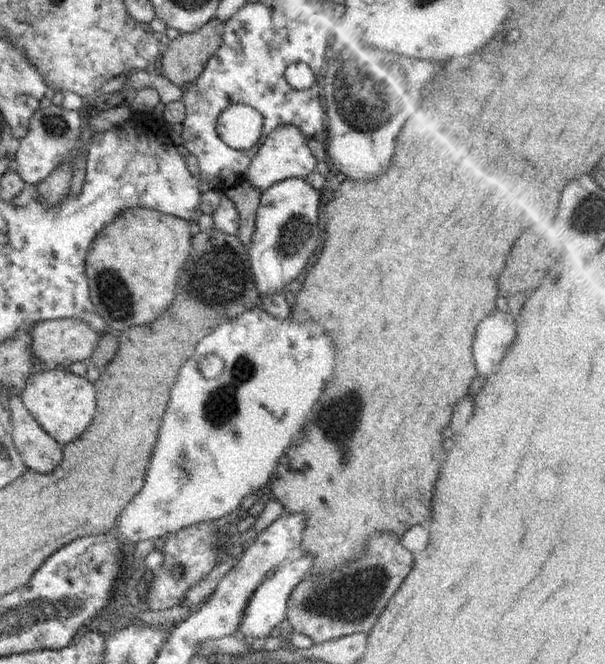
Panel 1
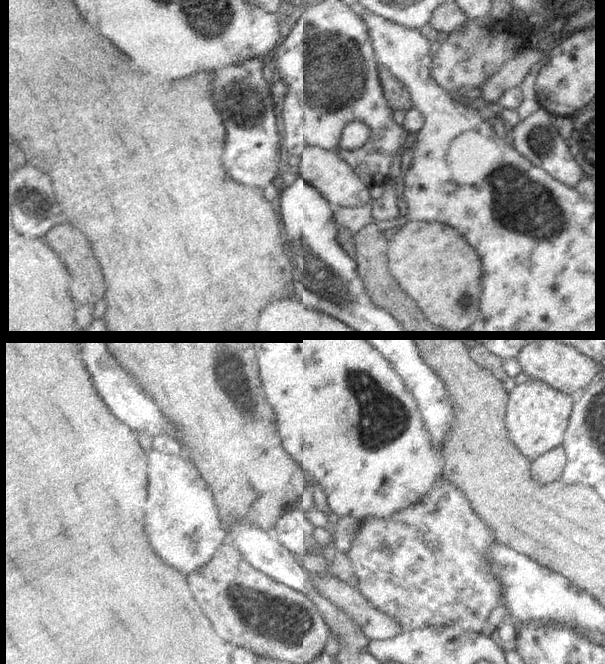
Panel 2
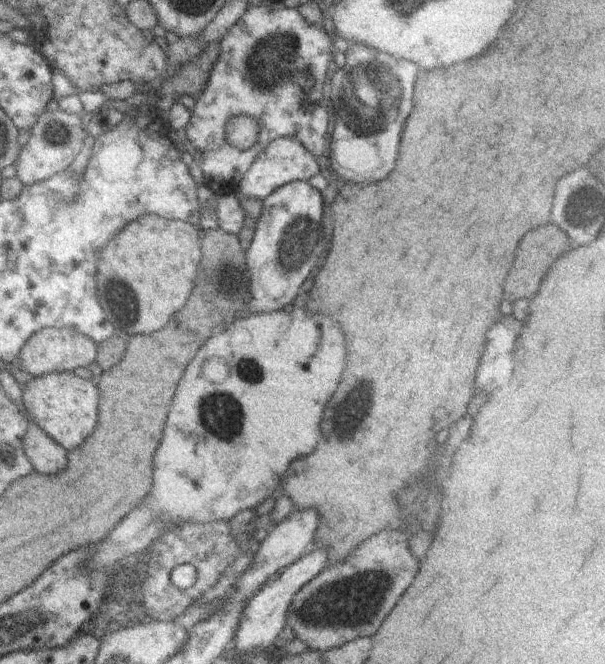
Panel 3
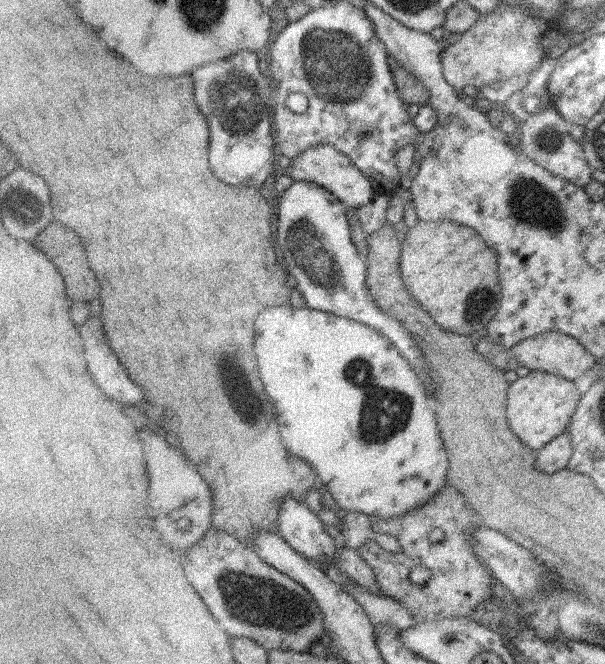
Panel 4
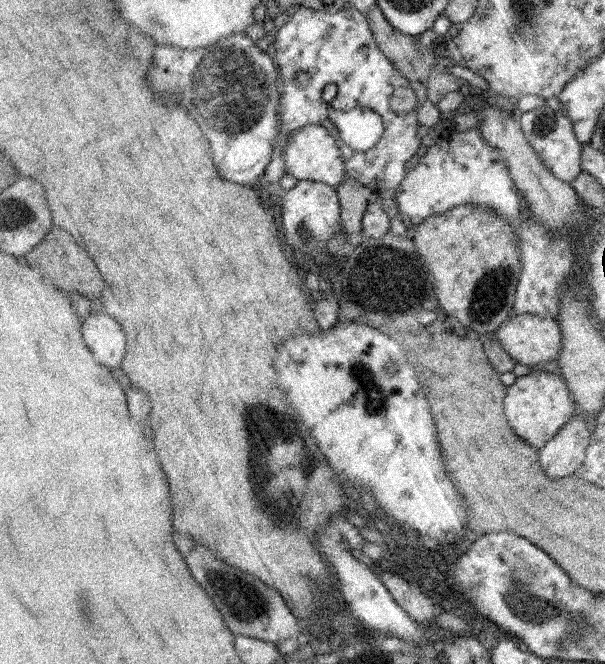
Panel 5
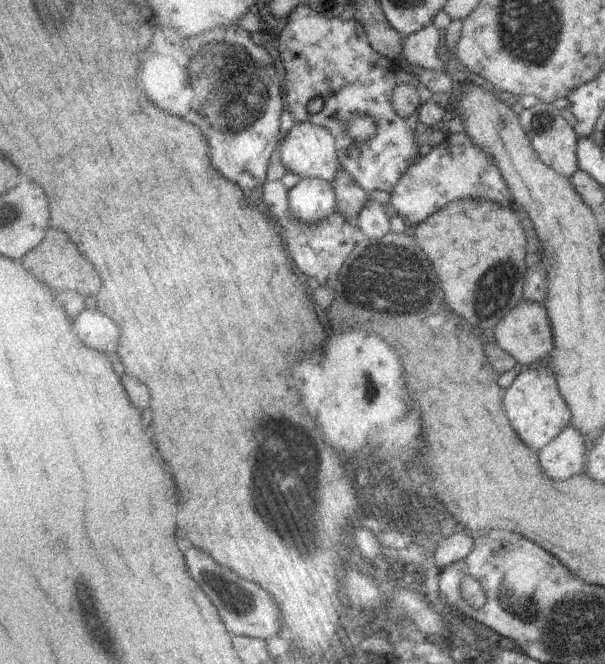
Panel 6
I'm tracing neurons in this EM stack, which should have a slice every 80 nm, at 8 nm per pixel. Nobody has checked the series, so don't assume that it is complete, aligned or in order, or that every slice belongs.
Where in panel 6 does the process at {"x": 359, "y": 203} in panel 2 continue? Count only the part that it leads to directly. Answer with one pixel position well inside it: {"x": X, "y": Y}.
{"x": 309, "y": 150}

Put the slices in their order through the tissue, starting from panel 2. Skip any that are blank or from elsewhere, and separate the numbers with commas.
2, 4, 3, 1, 5, 6

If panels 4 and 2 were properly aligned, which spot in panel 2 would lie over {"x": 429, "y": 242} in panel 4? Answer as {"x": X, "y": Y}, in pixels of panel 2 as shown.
{"x": 419, "y": 241}

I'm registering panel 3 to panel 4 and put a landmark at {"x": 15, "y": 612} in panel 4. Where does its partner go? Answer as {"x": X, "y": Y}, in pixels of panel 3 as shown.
{"x": 589, "y": 612}

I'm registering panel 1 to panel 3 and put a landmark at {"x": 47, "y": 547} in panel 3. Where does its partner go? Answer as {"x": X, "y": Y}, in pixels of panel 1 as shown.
{"x": 43, "y": 544}

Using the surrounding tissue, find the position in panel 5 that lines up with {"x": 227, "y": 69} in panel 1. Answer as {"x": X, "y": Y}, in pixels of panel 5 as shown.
{"x": 373, "y": 72}

